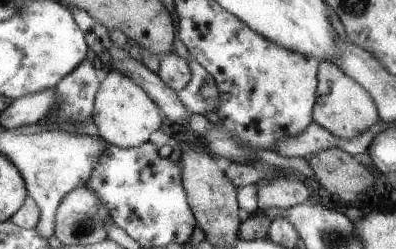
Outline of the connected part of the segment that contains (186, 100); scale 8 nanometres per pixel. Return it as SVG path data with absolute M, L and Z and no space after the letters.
M195 59L189 62L189 69L191 80L177 92L181 103L191 114L199 113L205 116L211 112L217 113L220 93L215 79Z

